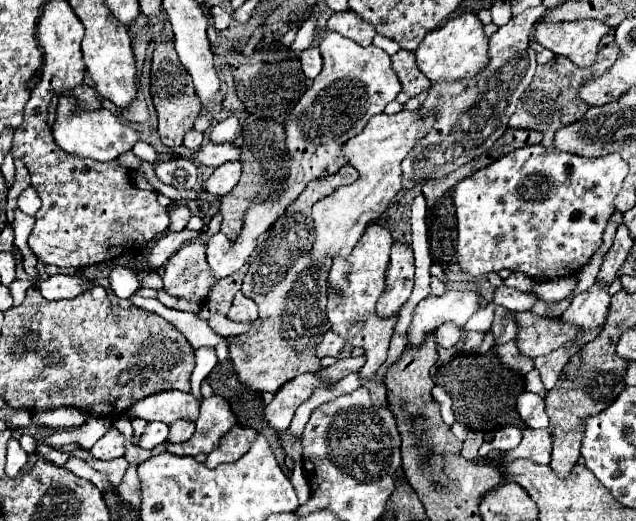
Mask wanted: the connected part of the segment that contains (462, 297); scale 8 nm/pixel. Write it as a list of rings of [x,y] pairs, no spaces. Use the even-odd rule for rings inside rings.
[[[450,290],[442,296],[426,296],[416,308],[412,324],[408,326],[408,346],[418,348],[426,342],[430,334],[438,330],[440,324],[454,322],[462,328],[468,318],[480,308],[482,296],[478,292]]]

